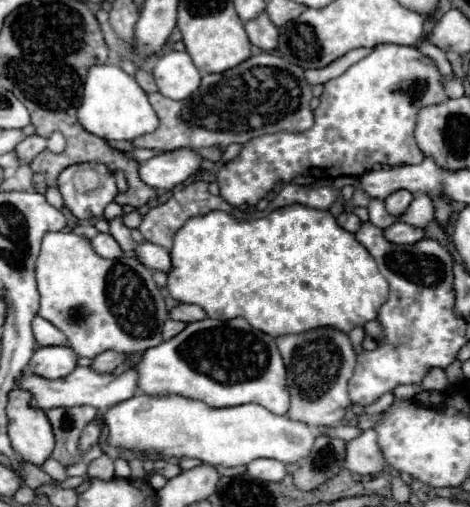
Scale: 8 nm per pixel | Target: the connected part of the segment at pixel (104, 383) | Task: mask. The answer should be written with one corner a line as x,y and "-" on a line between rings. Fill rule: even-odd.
76,367
72,373
68,373
66,377
62,379
44,379
44,377
38,377
38,375
22,375
20,379
16,379
16,387
28,391
32,395
32,401
30,405
34,409
42,409
42,411
48,411
52,407
76,407
76,405
92,405
96,409
106,409
106,407
112,407
114,403
120,403
120,401
126,401
130,399
138,385
136,385
136,371
128,369
124,371
122,375
98,375
96,371
92,371
90,367

